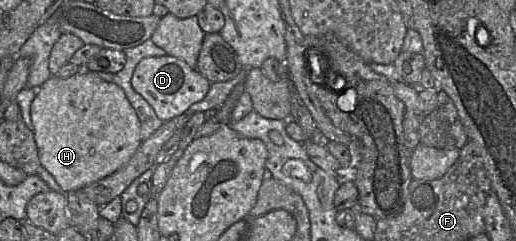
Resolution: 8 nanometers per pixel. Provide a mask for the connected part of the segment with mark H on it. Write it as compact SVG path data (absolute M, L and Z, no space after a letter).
M96 72L77 73L68 78L52 75L39 87L30 110L39 160L65 194L82 190L86 185L116 172L128 163L142 142L140 121L124 90L104 81Z

